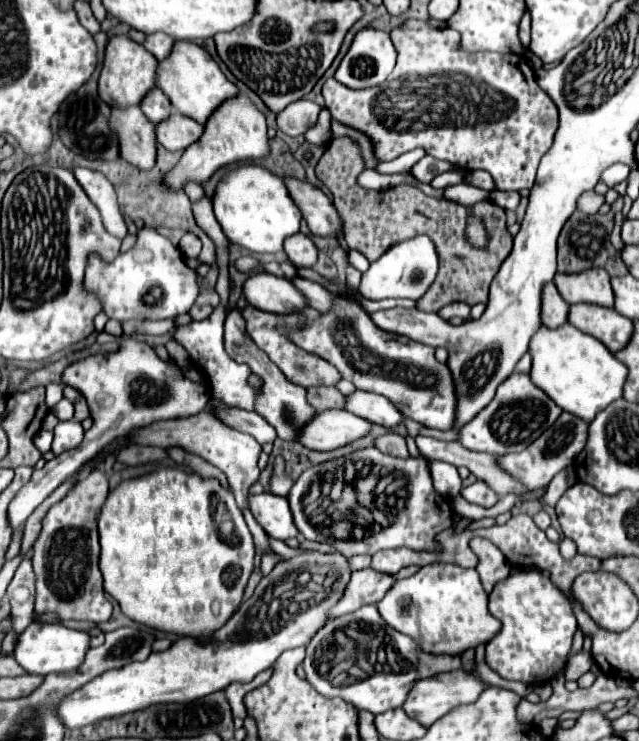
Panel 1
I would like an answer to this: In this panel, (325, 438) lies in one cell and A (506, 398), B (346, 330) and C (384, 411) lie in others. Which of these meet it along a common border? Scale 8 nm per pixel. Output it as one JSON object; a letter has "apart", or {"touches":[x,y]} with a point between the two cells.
{"A":"apart","B":"apart","C":{"touches":[357,415]}}

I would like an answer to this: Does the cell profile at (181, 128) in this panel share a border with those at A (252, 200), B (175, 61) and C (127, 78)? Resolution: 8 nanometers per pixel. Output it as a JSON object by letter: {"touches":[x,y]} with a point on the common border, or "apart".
{"A":"apart","B":{"touches":[189,117]},"C":"apart"}

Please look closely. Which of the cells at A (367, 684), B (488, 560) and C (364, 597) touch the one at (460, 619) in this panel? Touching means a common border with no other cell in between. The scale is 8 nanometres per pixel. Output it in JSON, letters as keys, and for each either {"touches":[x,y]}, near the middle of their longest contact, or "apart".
{"A":{"touches":[411,637]},"B":{"touches":[482,584]},"C":{"touches":[385,593]}}

